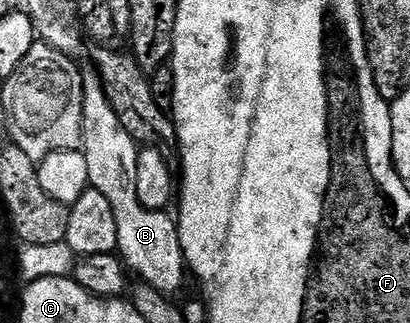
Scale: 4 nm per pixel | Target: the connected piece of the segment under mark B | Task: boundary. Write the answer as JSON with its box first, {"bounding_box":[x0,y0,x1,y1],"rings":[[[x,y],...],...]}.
{"bounding_box":[82,74,188,296],"rings":[[[97,74],[82,77],[82,156],[88,161],[88,181],[93,190],[104,193],[116,216],[117,254],[131,272],[162,295],[177,296],[182,282],[188,279],[188,264],[180,245],[178,220],[166,211],[153,211],[140,205],[136,194],[136,161],[139,144],[120,125],[116,109],[108,101]]]}

